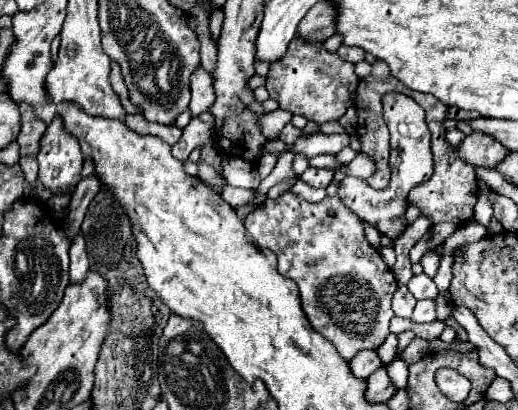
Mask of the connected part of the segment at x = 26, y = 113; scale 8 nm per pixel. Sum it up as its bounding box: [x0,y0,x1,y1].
[16,104,46,158]

